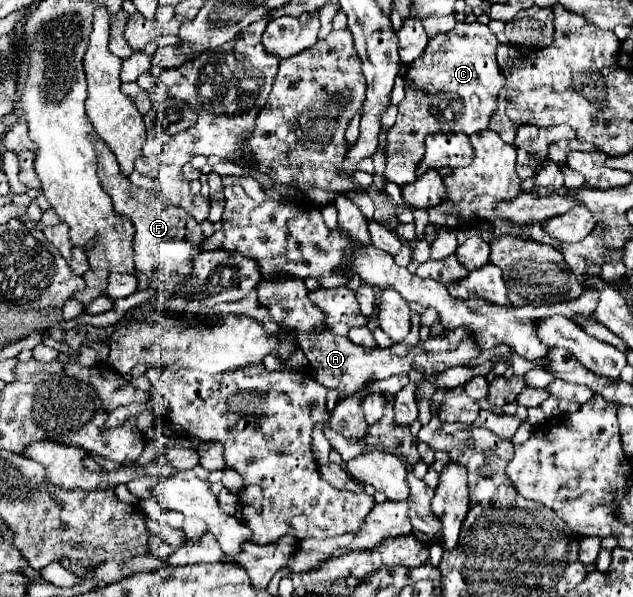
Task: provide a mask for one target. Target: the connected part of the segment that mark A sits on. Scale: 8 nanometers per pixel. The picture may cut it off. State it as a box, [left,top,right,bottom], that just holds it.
[257,279,479,397]

